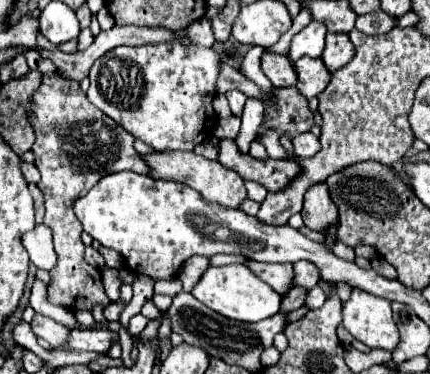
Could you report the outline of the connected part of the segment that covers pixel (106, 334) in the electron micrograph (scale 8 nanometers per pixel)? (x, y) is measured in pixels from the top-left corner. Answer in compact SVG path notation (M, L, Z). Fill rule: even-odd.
M69 330L65 348L53 348L53 350L107 352L115 338L117 338L117 334L111 334L109 330Z

